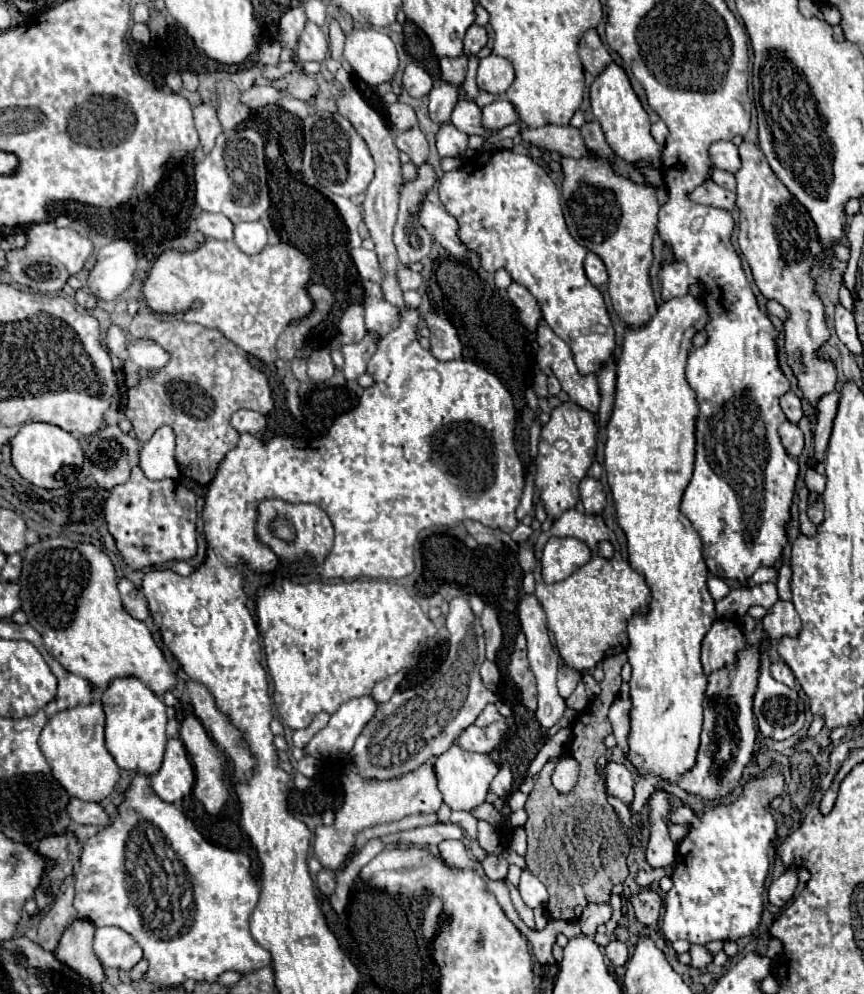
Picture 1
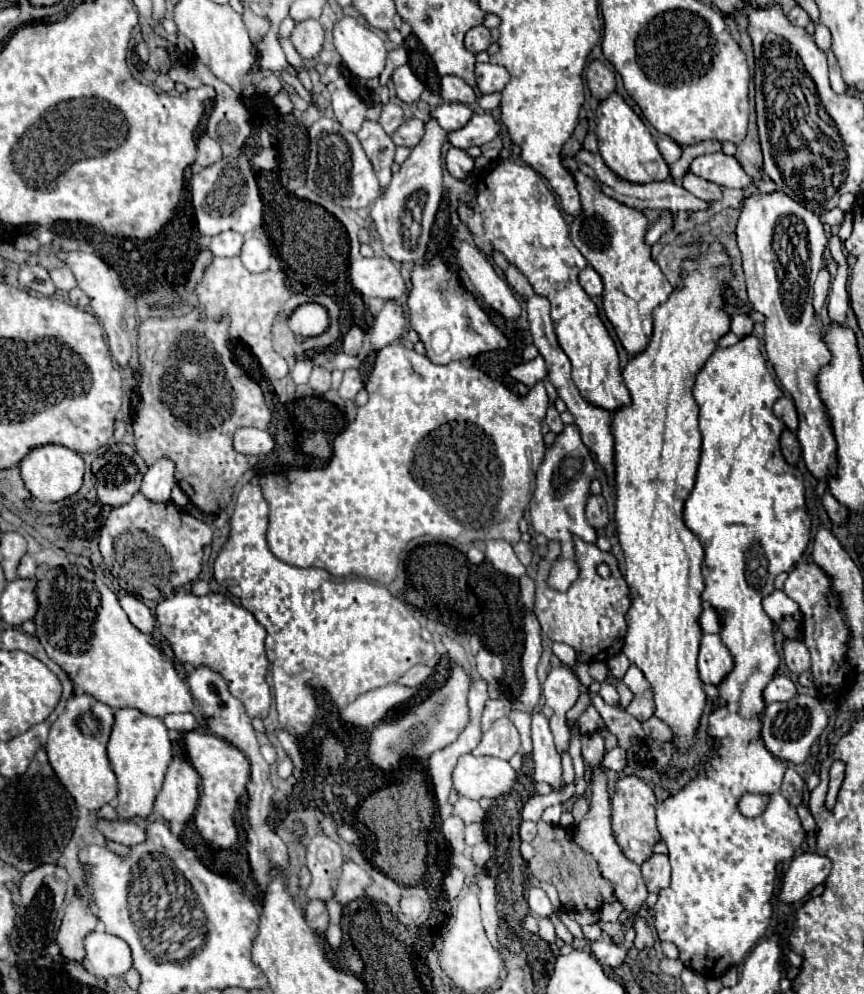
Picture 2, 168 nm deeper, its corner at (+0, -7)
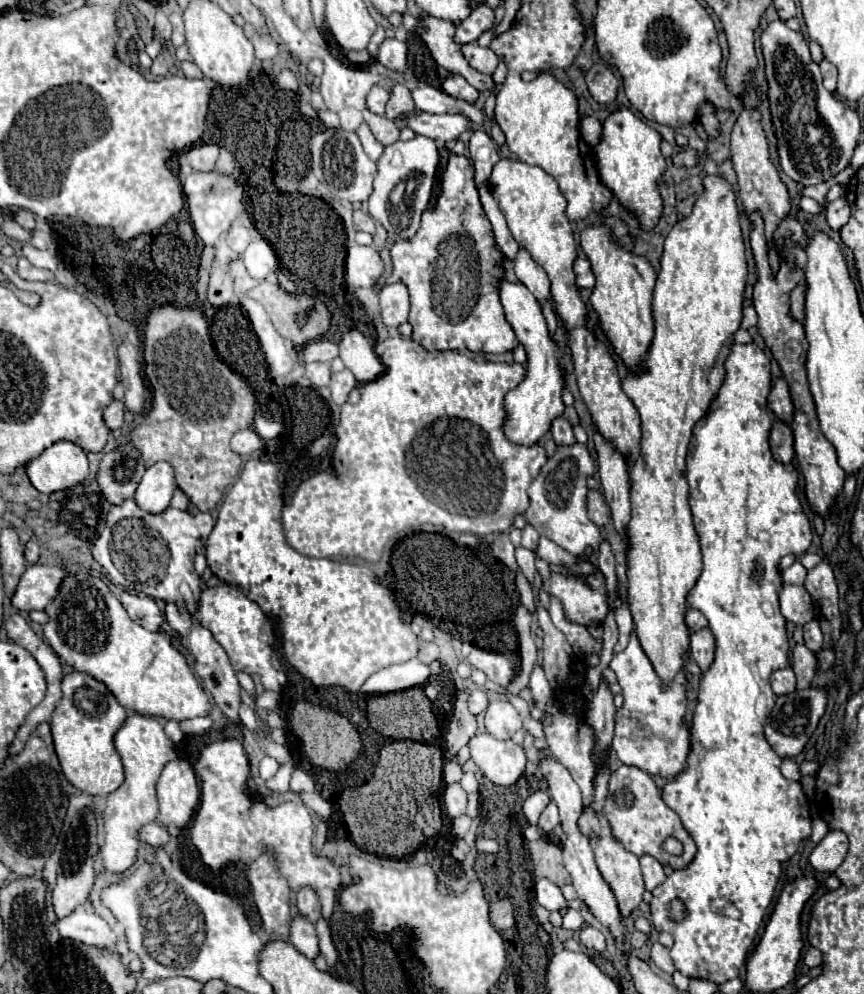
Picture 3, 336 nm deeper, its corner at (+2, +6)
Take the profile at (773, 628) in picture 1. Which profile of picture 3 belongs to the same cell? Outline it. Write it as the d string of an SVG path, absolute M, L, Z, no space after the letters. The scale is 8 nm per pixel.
M797 644L793 650L793 672L797 676L797 690L811 686L815 678L815 666L817 666L815 654L805 644Z

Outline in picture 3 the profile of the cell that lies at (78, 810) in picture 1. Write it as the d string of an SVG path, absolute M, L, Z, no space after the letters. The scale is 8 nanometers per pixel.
M153 822L153 824L147 824L141 830L141 840L151 844L153 848L163 848L171 840L171 836L169 836L169 832L165 828L161 828L157 822Z

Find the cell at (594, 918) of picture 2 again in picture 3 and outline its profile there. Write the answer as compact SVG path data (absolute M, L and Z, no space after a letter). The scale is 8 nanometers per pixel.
M541 878L535 882L535 896L537 896L537 902L547 908L549 912L553 910L563 910L563 908L572 908L571 902L567 902L561 894L561 888L555 886L553 882Z

